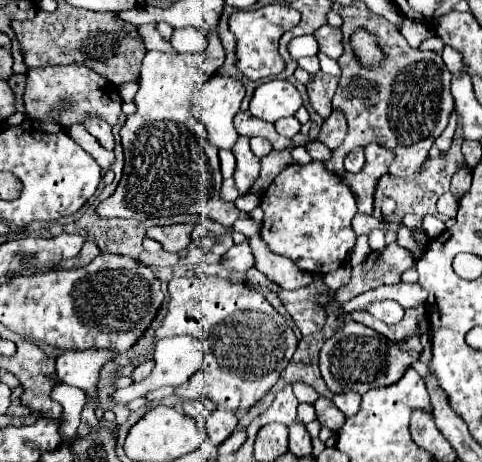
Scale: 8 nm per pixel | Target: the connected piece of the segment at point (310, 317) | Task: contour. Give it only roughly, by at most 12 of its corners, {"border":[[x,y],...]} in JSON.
{"border":[[322,275],[278,297],[302,335],[312,335],[326,321],[326,307],[314,301],[326,287]]}

